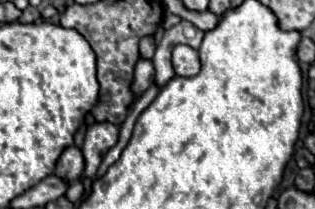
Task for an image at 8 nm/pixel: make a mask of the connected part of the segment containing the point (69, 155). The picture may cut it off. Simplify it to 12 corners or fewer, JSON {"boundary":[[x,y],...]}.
{"boundary":[[75,146],[61,154],[55,176],[65,182],[81,178],[81,150]]}

